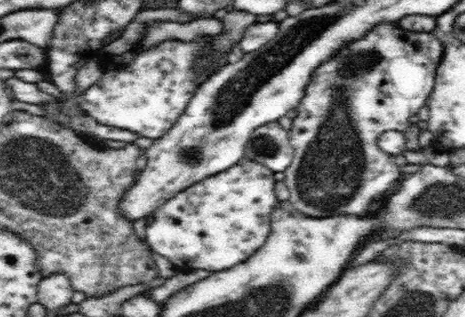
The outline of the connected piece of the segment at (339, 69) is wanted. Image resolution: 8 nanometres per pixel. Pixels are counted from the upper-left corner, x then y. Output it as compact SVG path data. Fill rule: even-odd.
M379 21L363 37L343 43L313 69L304 96L296 106L297 116L288 130L293 155L289 168L284 170L283 182L290 192L292 208L316 219L345 212L363 216L377 205L377 200L371 200L373 196L385 196L389 189L398 187L405 174L401 174L395 155L379 148L378 138L386 130L405 132L411 126L411 116L417 115L433 93L435 72L442 56L443 44L433 34L401 29L397 21Z

